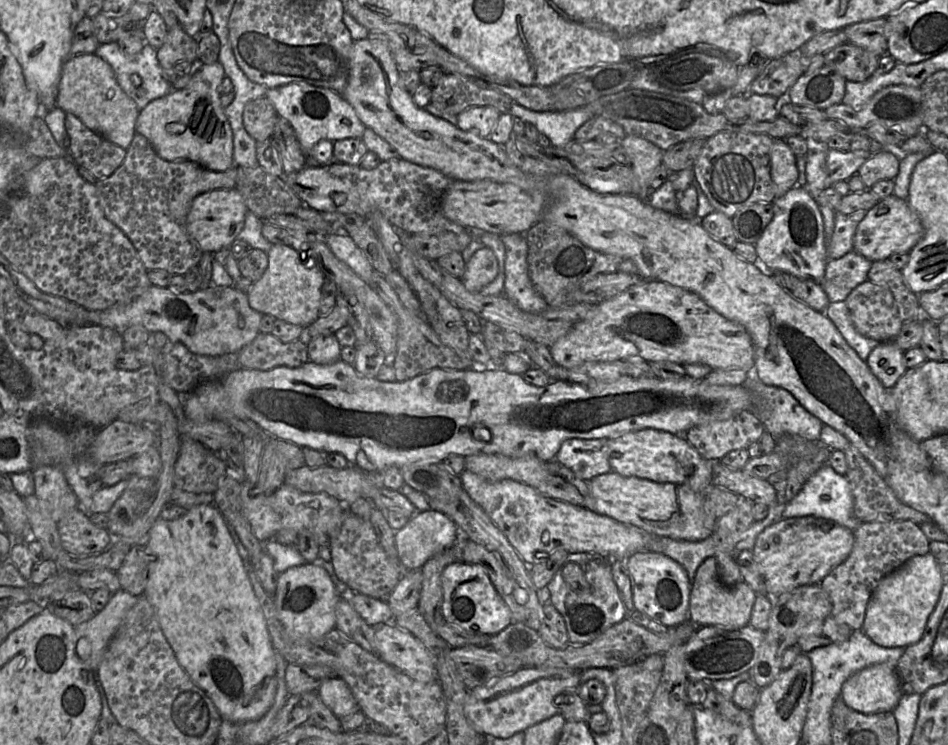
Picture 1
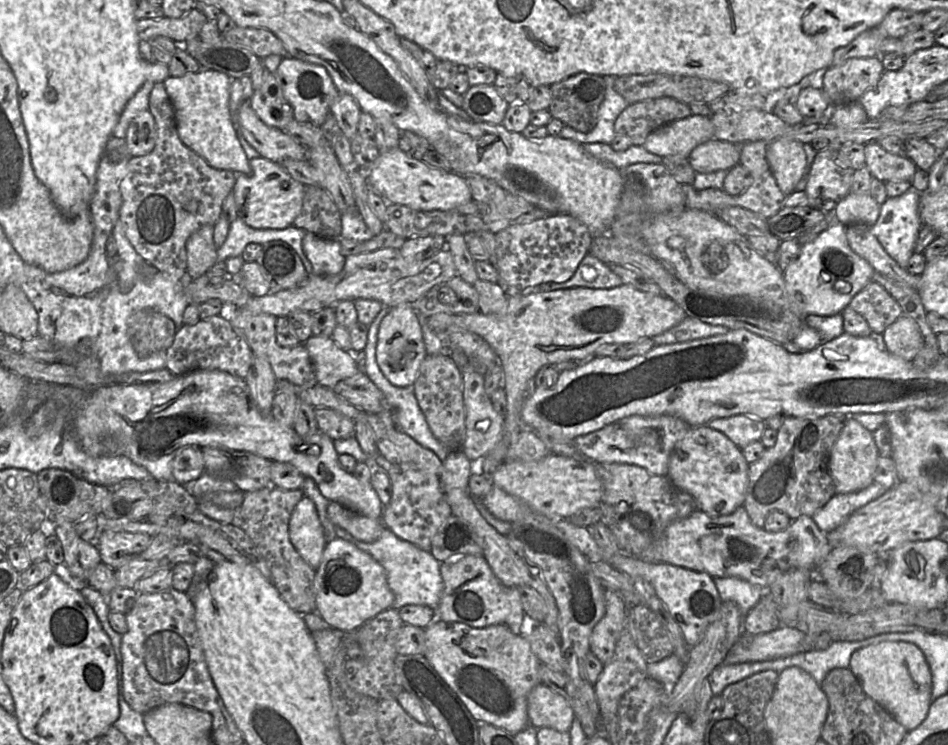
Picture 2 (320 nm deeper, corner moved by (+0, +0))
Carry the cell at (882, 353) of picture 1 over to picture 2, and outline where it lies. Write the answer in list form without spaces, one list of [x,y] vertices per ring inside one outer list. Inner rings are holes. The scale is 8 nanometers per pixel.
[[[901,315],[885,329],[883,340],[885,350],[908,362],[913,361],[924,346],[916,322],[905,315]]]

